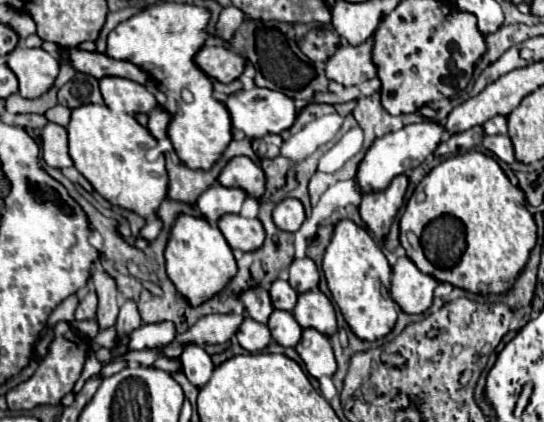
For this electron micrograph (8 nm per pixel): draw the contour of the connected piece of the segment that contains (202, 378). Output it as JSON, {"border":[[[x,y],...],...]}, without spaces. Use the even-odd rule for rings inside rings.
{"border":[[[188,344],[186,350],[180,356],[180,362],[182,362],[182,368],[184,368],[186,378],[196,388],[202,388],[204,384],[210,382],[214,364],[212,364],[212,358],[206,354],[204,348],[200,348],[196,344]]]}

